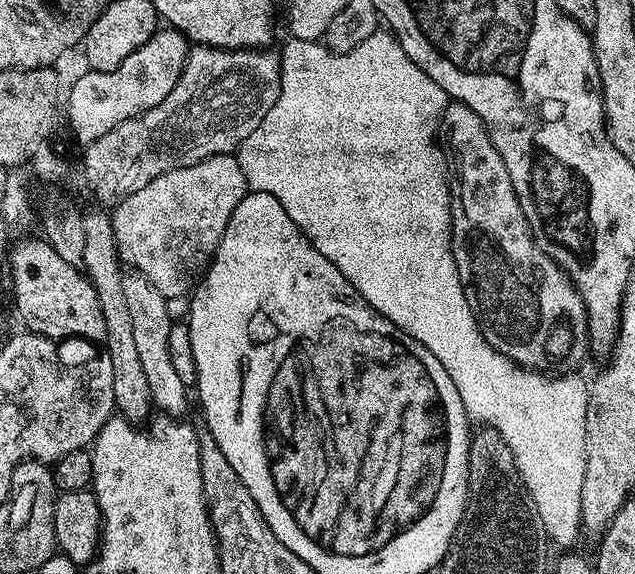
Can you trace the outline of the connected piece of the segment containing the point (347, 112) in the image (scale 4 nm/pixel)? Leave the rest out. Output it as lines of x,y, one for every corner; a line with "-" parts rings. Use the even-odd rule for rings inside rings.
374,36
363,40
363,44
359,44
359,48
351,48
349,54
334,54
328,46
324,44
310,44
307,40
299,40
295,37
288,39
289,43
285,46
285,54
283,50
283,77
281,80
281,87
279,88
279,96
277,102
271,104
271,112
267,112
267,116
263,116
261,126
255,128
255,132
251,136
247,136
244,147
236,151
238,163
244,167
246,184
250,191
254,190
268,190
271,196
275,196
279,200
279,204
285,206
287,213
293,216
295,224
303,232
303,236
307,236
311,240
311,244
315,244
319,248
319,252
323,252
327,256
327,260
331,260
335,264
335,268
339,268
343,272
343,276
349,278
349,283
356,286
358,295
364,297
365,301
370,303
376,310
380,310
385,318
389,318
397,326
402,327
408,334
413,335
415,340
424,342
428,345
431,356
435,356
439,360
439,364
443,364
447,368
447,376
451,376
455,388
459,388
459,400
463,400
463,408
465,413
469,415
474,423
484,424
488,429
499,432
499,436
507,444
507,448
511,452
511,456
517,465
519,476
523,480
523,484
527,488
527,492
531,496
531,500
535,504
535,508
539,512
539,520
545,529
546,539
550,543
558,542
561,548
569,548
573,541
577,538
577,533
582,533
583,527
581,524
581,497
583,496
583,472
585,471
585,425
587,424
587,400
589,399
589,388
586,379
576,378
573,374
561,374
558,378
548,378
550,375
545,372
538,372
535,370
526,370
524,366
518,366
517,363
510,360
510,358
501,357
498,350
493,350
491,344
485,342
485,337
479,333
479,327
475,316
469,311
467,304
467,296
461,294
461,281
457,275
457,271
453,269
453,217
447,213
447,154
444,149
437,150
437,146
433,142
429,142
429,90
431,91
431,83
427,72
423,72
419,68
419,64
415,64
411,60
411,56
405,54
405,47
397,45
397,39
392,36

